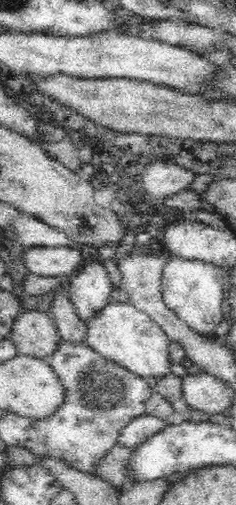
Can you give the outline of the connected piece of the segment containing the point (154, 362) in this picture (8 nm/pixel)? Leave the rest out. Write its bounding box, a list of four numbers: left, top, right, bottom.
[87,301,172,380]

